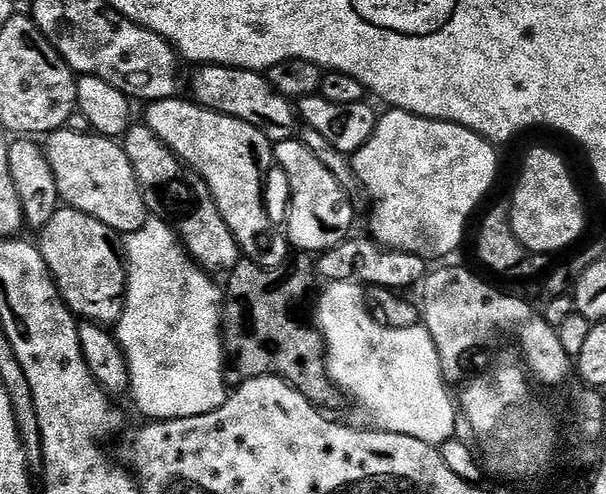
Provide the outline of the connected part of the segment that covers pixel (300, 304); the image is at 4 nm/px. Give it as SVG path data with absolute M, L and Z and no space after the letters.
M300 253L295 256L297 259L293 263L277 265L274 267L265 267L259 262L253 261L251 258L241 258L240 264L234 268L233 271L227 272L226 279L228 279L228 287L226 283L226 302L222 308L222 334L224 336L224 346L229 356L236 355L236 360L231 360L230 367L240 374L241 380L255 379L258 375L277 375L280 379L285 379L288 384L294 389L298 389L298 393L302 393L308 399L309 403L313 403L316 407L324 409L327 408L327 403L332 403L338 396L338 388L328 375L328 360L324 354L324 337L320 334L319 330L304 316L304 310L308 307L308 298L312 295L312 286L318 283L318 271L314 266L314 259L311 254Z

